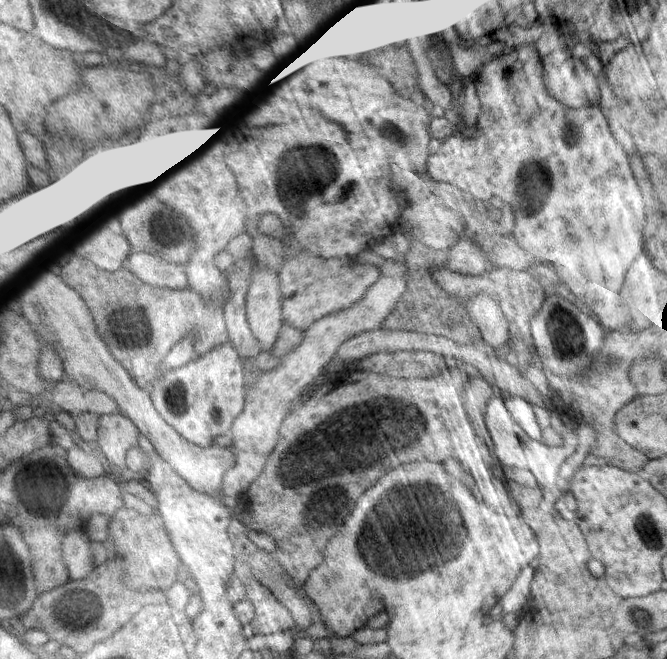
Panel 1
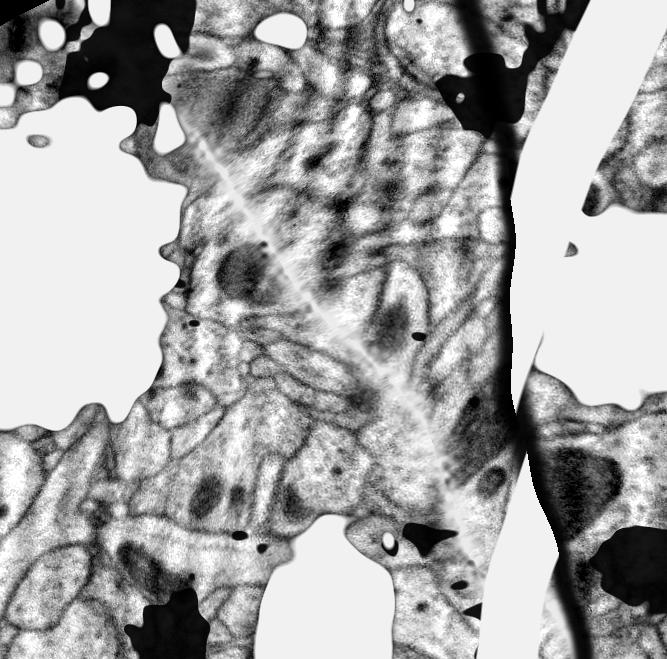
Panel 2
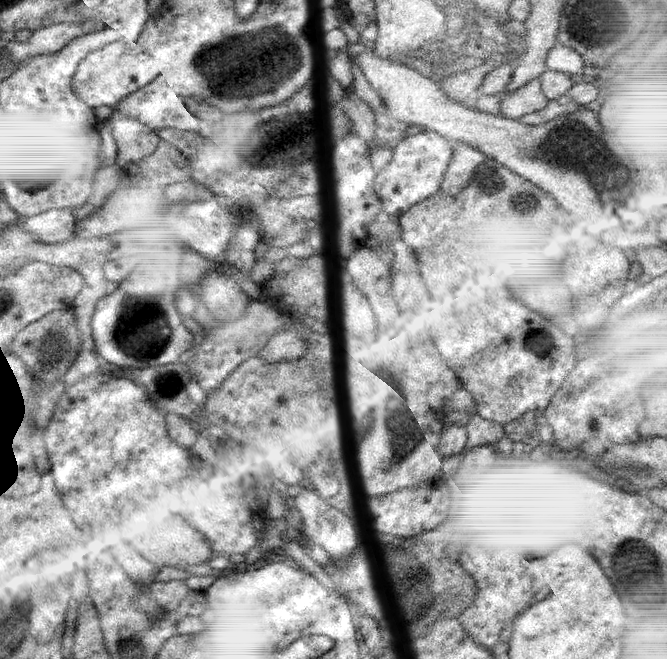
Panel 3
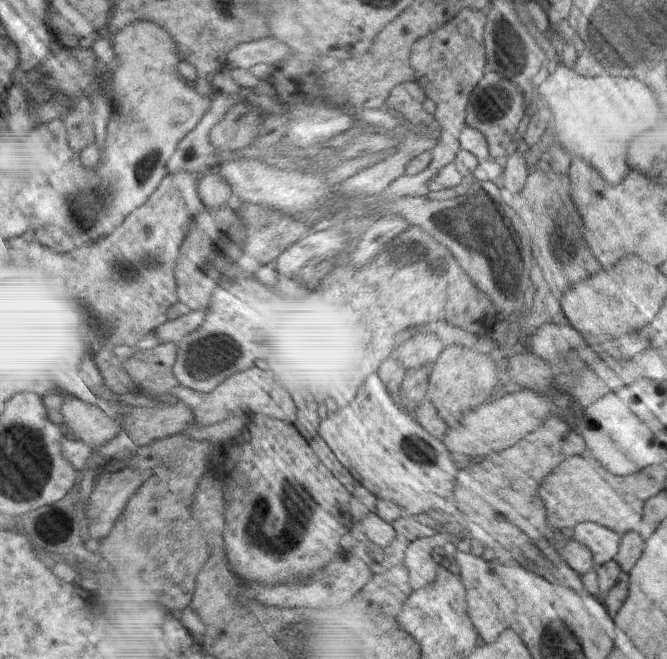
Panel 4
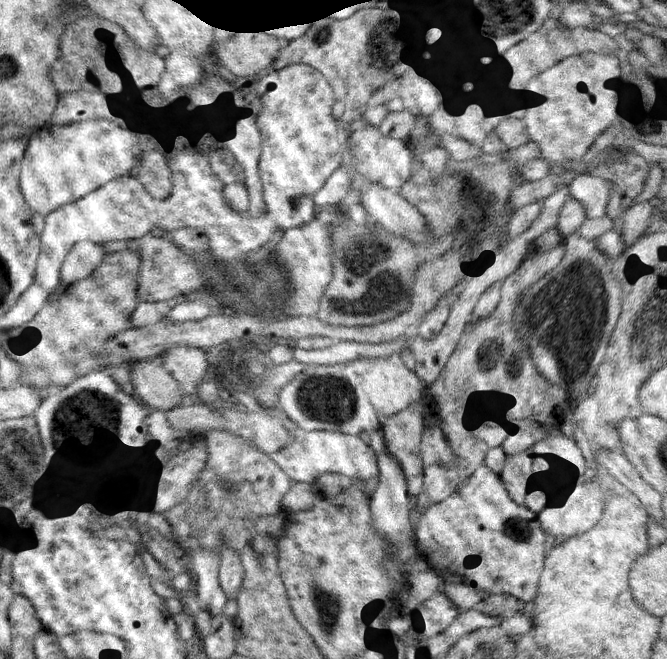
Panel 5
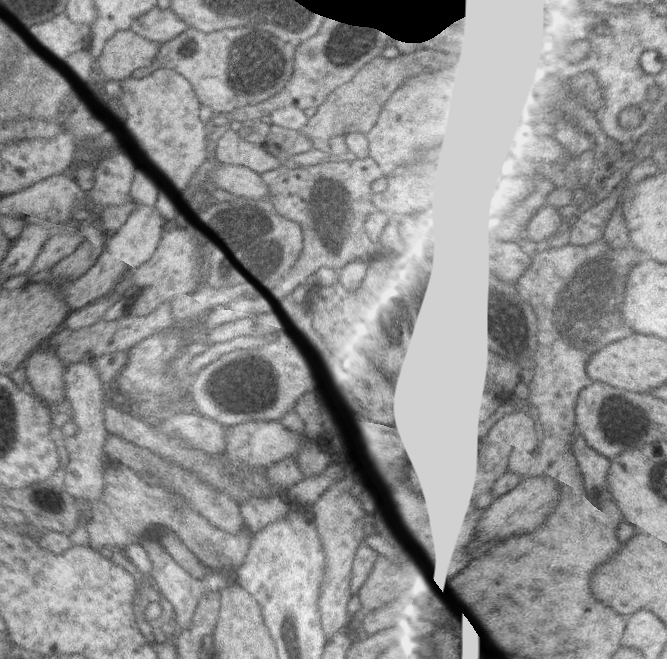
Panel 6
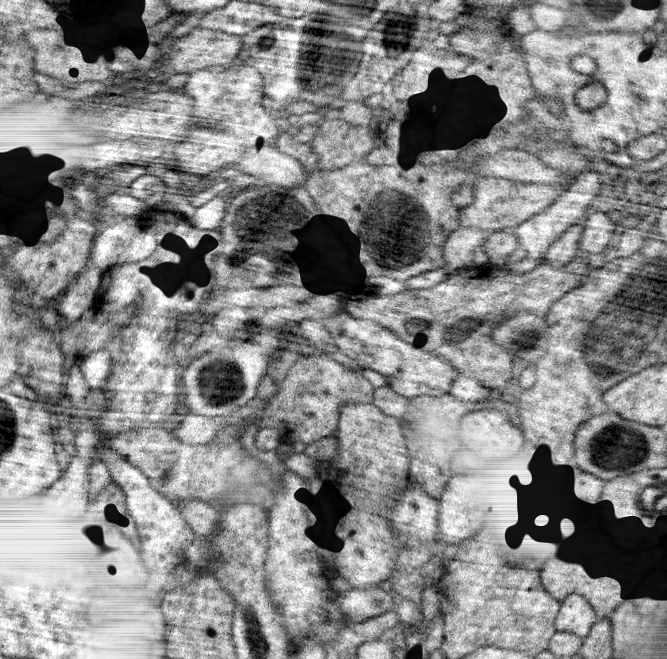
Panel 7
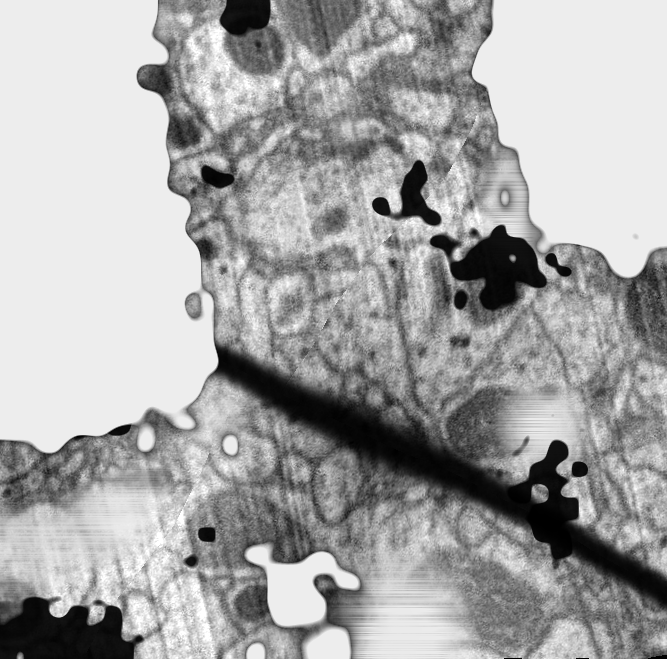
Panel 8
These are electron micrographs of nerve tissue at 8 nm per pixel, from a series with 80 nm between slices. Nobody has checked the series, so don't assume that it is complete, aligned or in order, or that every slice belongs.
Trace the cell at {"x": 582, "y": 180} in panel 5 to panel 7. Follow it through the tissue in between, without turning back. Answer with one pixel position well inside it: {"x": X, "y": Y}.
{"x": 537, "y": 234}

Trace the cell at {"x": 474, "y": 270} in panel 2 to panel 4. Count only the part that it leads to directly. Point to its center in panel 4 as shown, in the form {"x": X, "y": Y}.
{"x": 150, "y": 369}

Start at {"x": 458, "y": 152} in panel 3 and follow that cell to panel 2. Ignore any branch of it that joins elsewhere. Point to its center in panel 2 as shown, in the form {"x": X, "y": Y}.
{"x": 266, "y": 480}

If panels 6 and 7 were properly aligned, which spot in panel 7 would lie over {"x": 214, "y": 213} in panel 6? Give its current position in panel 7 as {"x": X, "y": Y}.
{"x": 255, "y": 201}

